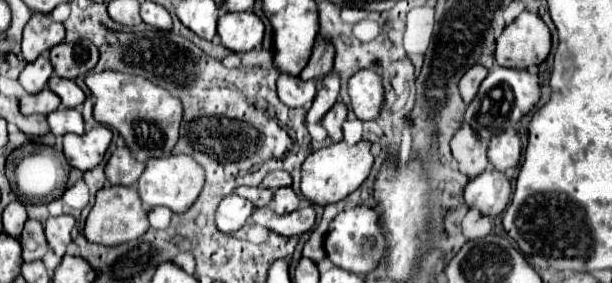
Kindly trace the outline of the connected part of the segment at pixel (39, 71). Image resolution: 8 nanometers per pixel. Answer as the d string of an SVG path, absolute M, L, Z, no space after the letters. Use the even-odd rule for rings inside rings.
M40 56L34 62L26 64L26 68L22 70L18 82L24 86L26 92L38 94L38 92L42 92L46 88L46 82L52 76L52 72L54 72L52 62L46 56Z

